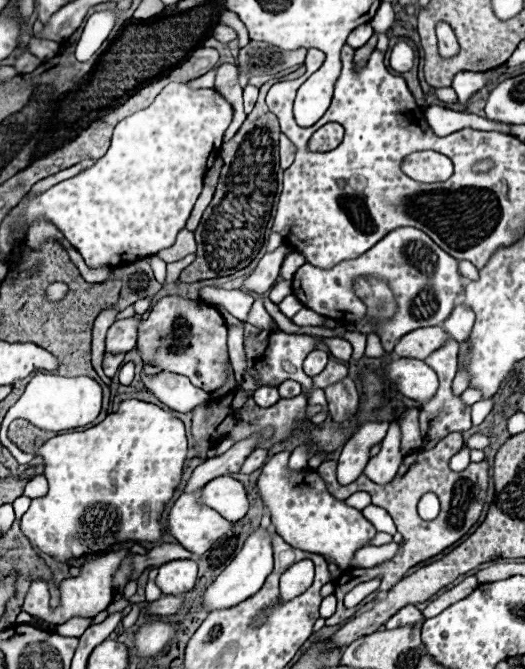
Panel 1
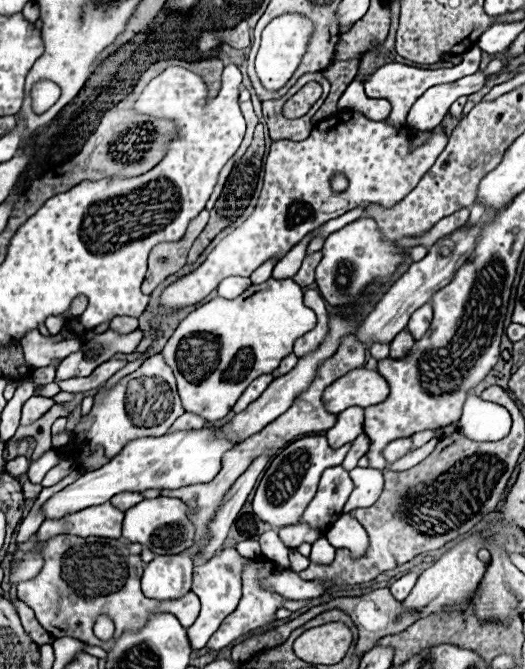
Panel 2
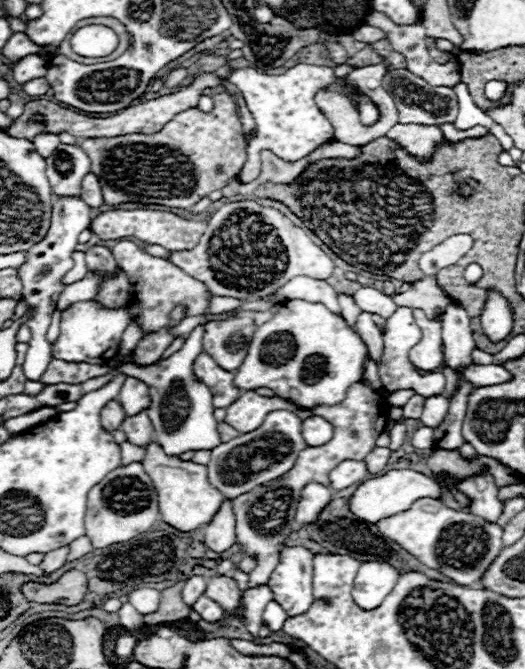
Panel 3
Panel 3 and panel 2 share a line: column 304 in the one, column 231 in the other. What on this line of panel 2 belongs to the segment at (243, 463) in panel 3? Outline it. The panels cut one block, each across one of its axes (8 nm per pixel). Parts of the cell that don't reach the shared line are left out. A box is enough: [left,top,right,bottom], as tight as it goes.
[42,426,234,520]

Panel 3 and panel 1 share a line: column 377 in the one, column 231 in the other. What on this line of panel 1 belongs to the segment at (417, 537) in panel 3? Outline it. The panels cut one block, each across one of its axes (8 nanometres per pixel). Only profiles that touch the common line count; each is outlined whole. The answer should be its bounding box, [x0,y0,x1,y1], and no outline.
[166,492,234,556]

